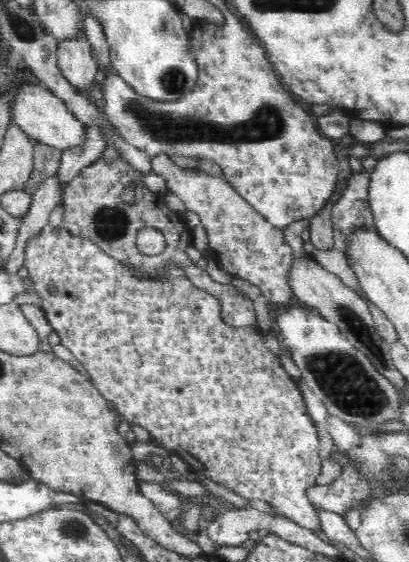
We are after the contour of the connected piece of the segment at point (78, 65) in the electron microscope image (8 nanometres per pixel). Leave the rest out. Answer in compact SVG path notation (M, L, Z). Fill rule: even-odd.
M82 26L76 28L74 36L58 41L57 66L70 85L86 89L94 81L98 68Z

